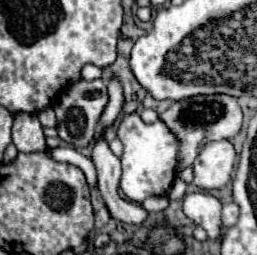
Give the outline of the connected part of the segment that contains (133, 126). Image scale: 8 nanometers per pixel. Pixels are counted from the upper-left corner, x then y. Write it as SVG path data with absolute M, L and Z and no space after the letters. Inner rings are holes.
M138 112L126 114L118 126L118 138L124 144L122 154L122 178L120 178L120 190L128 200L144 202L150 196L162 196L170 190L174 178L176 178L176 164L178 164L178 152L180 144L174 132L166 126L166 122L156 120L152 124L142 122Z

